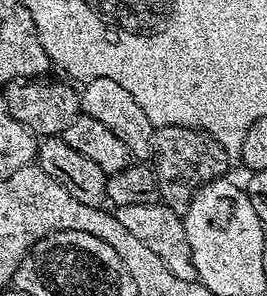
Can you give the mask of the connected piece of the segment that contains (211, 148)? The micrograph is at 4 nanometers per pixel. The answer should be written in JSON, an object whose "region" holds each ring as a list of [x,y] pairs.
{"region":[[[194,127],[154,128],[151,149],[151,166],[156,180],[159,181],[161,200],[175,213],[184,212],[189,207],[194,194],[203,184],[226,176],[229,163],[231,163],[230,155],[214,135]]]}

